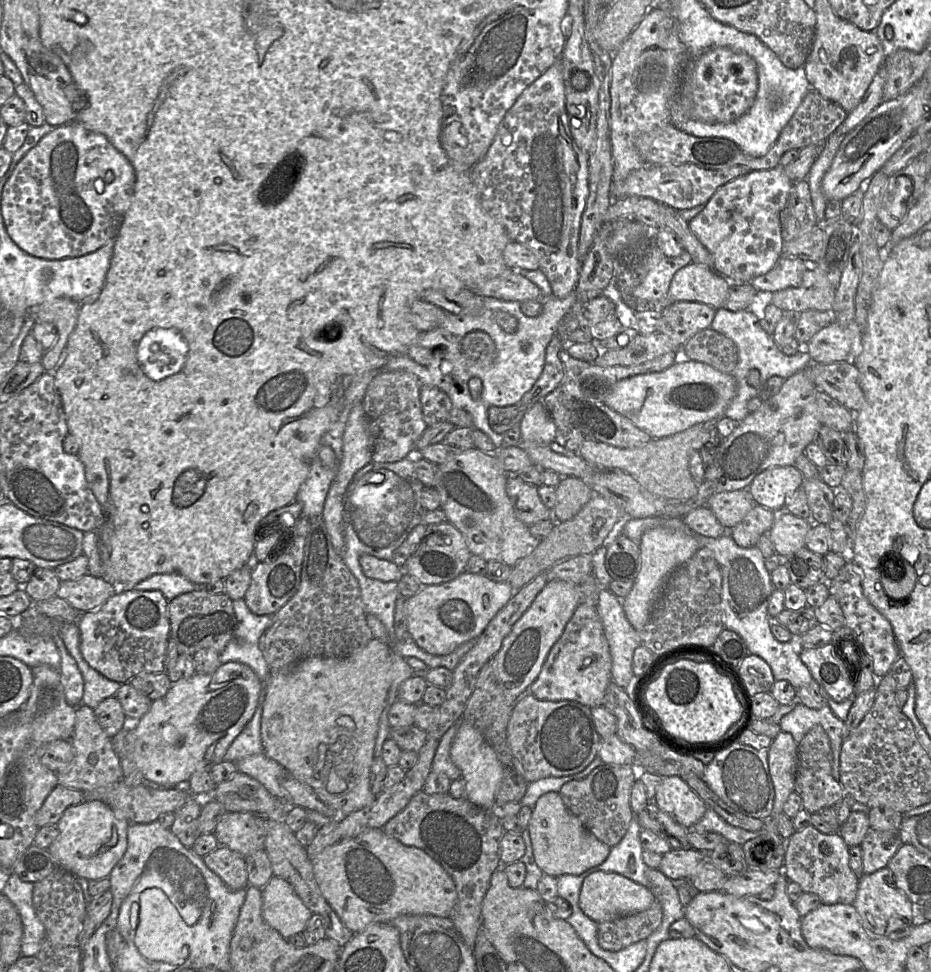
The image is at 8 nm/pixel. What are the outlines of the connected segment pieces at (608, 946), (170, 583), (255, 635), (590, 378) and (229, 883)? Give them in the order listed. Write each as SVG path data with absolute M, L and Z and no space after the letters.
M655 901L645 911L598 923L599 946L604 950L617 952L638 941L646 940L660 926L662 917L661 905Z
M155 574L133 586L123 586L119 589L158 590L171 601L181 594L205 590L205 585L193 583L180 574Z
M244 599L234 600L232 603L237 627L232 639L219 654L220 663L231 661L248 665L261 680L265 689L269 668L259 648L259 639L271 625L272 616L252 613Z
M562 350L560 358L565 369L564 378L557 388L550 392L543 400L545 407L557 427L559 438L563 440L573 429L570 423L569 413L572 401L605 402L606 397L617 382L640 374L661 372L672 366L681 357L680 351L673 351L637 365L601 367L593 362L573 358L567 351Z
M219 845L202 857L204 864L231 890L247 889L249 885L245 857Z

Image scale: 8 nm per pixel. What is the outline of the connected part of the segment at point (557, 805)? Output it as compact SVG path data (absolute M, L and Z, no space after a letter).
M548 792L537 800L529 820L528 831L536 864L544 874L556 878L567 874L580 875L602 864L611 850L569 812L557 792Z

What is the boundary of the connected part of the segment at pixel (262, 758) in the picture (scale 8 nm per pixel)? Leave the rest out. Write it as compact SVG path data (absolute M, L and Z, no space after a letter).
M264 691L252 718L232 741L223 760L235 762L238 772L259 781L272 796L290 807L287 794L281 785L283 778L289 774L279 763L263 753L260 735L263 696Z

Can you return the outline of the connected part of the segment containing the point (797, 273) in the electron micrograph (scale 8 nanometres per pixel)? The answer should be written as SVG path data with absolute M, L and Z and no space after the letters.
M782 255L769 272L753 278L750 284L758 292L770 293L790 287L799 287L806 270L804 261L801 259Z

